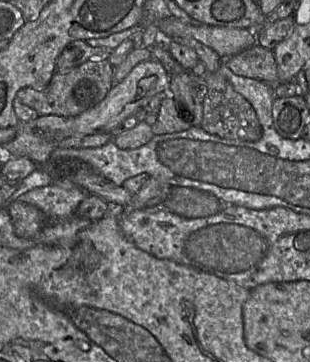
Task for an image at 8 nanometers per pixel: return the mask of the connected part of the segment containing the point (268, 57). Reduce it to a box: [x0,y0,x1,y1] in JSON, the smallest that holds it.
[227,43,279,85]

